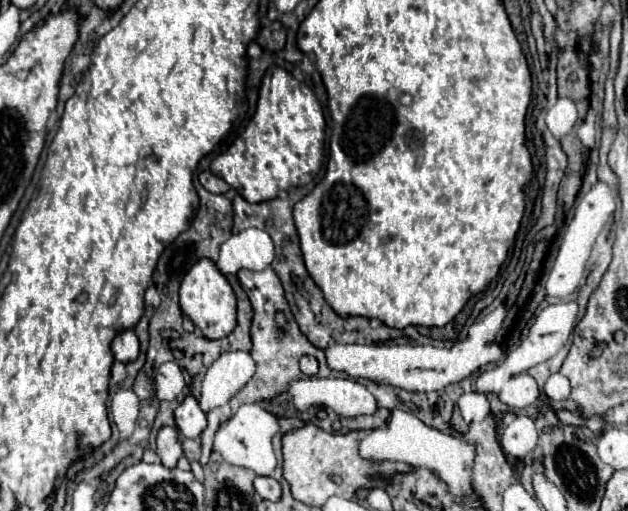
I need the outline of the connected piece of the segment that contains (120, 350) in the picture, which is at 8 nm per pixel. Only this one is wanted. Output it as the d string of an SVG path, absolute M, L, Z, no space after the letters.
M123 330L121 334L117 334L111 348L113 348L113 356L123 364L133 362L139 356L139 340L133 330Z

